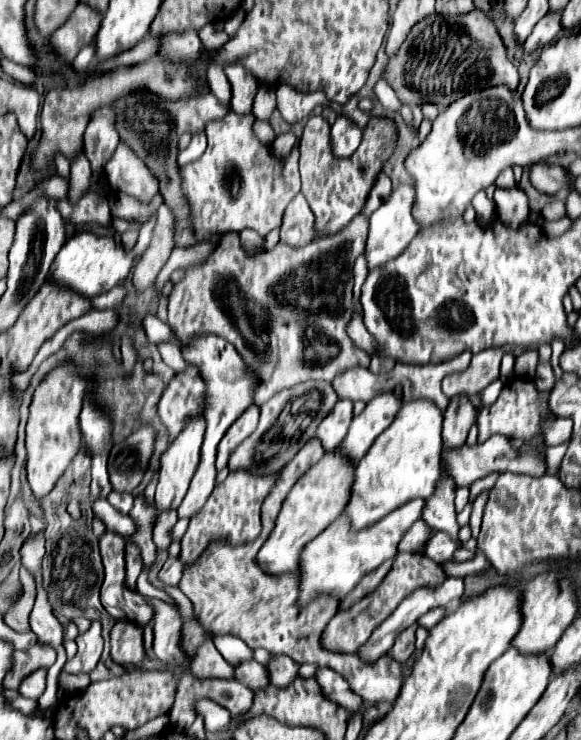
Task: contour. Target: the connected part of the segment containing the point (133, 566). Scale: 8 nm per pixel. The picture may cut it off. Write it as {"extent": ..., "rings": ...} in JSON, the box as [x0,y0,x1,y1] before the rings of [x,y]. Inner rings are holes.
{"extent":[126,543,144,589],"rings":[[[132,543],[126,545],[126,585],[130,589],[136,589],[136,579],[142,571],[144,563],[142,563],[142,557],[138,555],[138,547],[134,547]]]}

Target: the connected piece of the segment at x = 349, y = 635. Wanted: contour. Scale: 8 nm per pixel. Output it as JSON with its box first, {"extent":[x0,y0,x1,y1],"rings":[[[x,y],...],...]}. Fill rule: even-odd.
{"extent":[322,553,446,653],"rings":[[[398,553],[394,559],[392,571],[386,575],[386,579],[380,583],[380,587],[364,599],[368,603],[364,607],[352,607],[352,611],[346,611],[344,615],[340,615],[340,619],[336,615],[326,625],[326,629],[322,633],[324,647],[330,651],[338,651],[338,653],[354,653],[362,643],[366,643],[366,639],[370,637],[370,631],[378,623],[382,623],[398,607],[398,603],[402,599],[406,599],[412,591],[416,591],[418,587],[438,587],[444,581],[446,581],[446,573],[444,573],[442,565],[434,563],[426,555],[422,555],[422,553]]]}

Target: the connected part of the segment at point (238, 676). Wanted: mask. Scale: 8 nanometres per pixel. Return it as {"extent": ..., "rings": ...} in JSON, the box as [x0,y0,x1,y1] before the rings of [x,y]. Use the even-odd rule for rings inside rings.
{"extent":[234,661,270,691],"rings":[[[248,661],[248,663],[242,663],[236,667],[234,671],[234,679],[240,681],[240,683],[246,683],[246,687],[252,687],[254,691],[256,689],[262,689],[262,687],[268,687],[270,685],[270,679],[268,679],[268,669],[256,661]]]}

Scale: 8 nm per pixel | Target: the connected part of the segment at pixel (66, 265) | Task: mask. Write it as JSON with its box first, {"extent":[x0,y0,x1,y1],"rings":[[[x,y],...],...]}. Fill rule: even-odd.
{"extent":[48,215,156,299],"rings":[[[152,215],[148,219],[148,223],[144,223],[132,251],[126,251],[124,247],[120,247],[114,237],[100,237],[94,233],[76,233],[72,239],[68,239],[64,243],[60,255],[54,259],[54,263],[50,267],[50,279],[48,281],[54,285],[60,285],[60,287],[70,287],[76,293],[90,297],[90,299],[96,295],[108,293],[112,287],[116,287],[128,275],[134,257],[142,255],[146,251],[146,247],[152,241],[154,225],[156,225],[156,215]]]}

